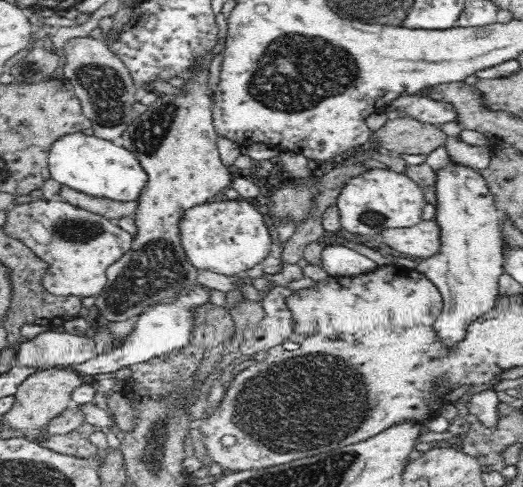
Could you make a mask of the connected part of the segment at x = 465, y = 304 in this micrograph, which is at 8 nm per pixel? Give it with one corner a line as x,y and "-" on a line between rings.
450,164
439,175
436,220
441,227
441,250
436,256
420,260
415,271
422,273
437,288
442,297
440,316
436,318
433,329
436,339
444,348
444,355
453,355
459,344
467,339
470,327
497,307
500,300
499,276
505,273
502,254
502,215
494,207
494,198
488,189
487,181
475,170

